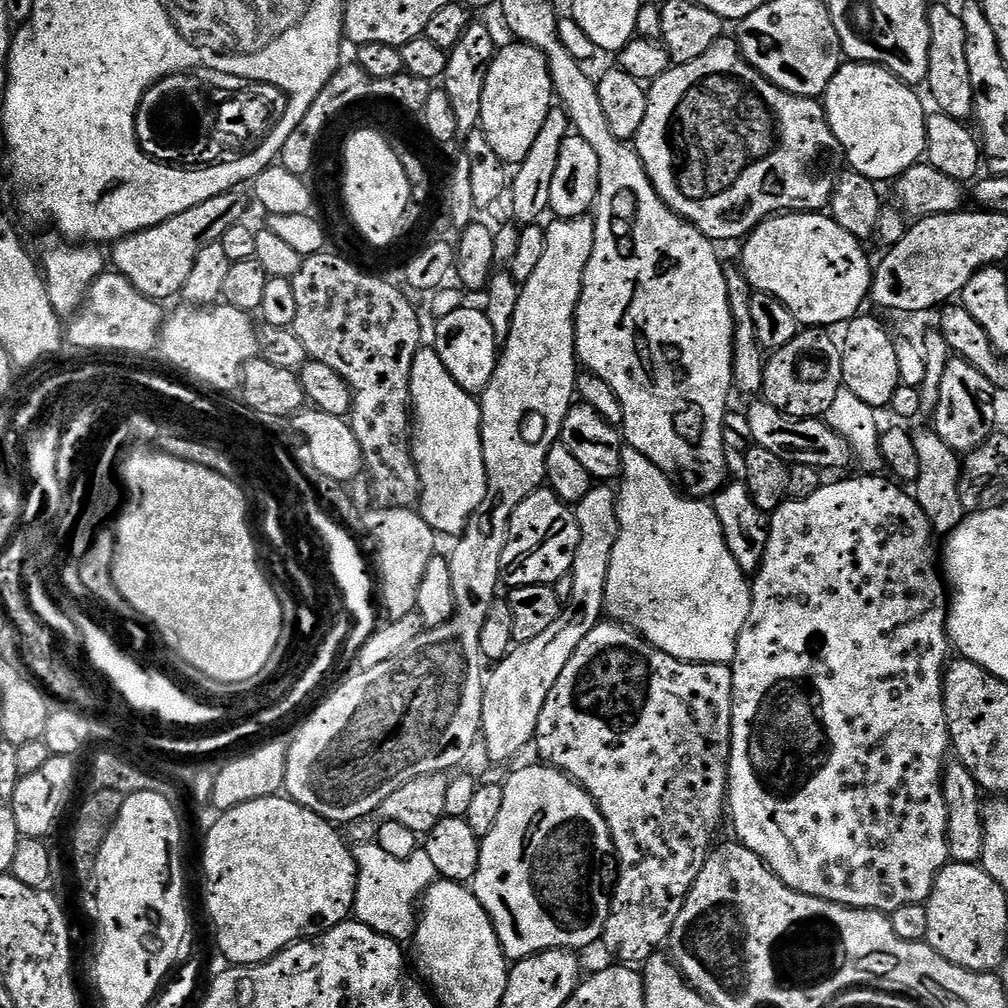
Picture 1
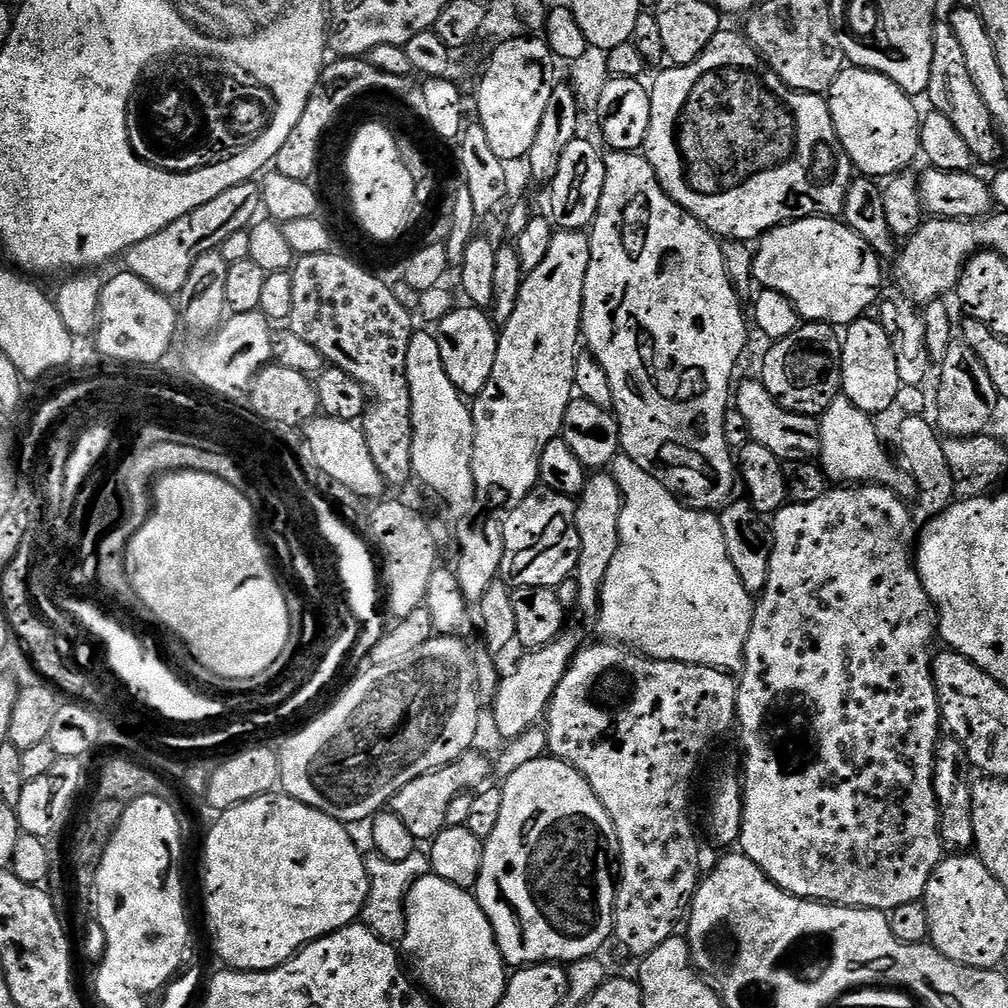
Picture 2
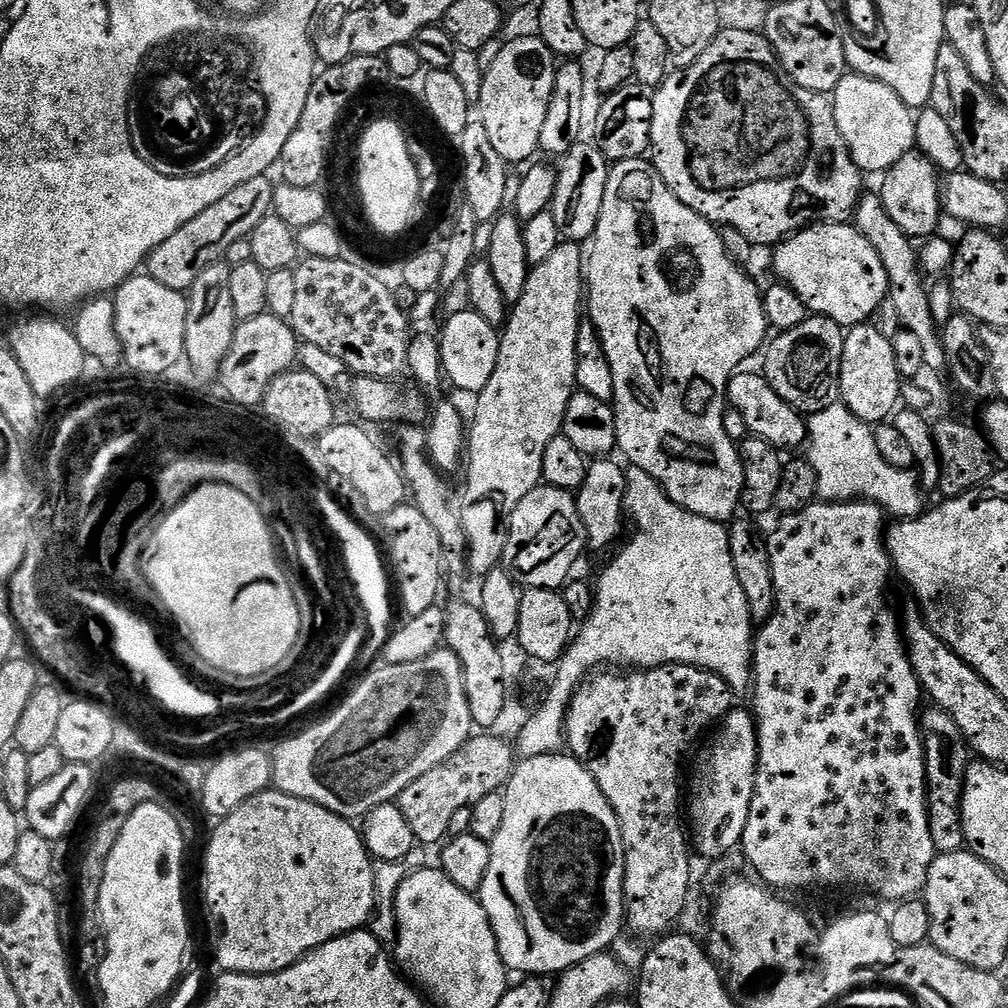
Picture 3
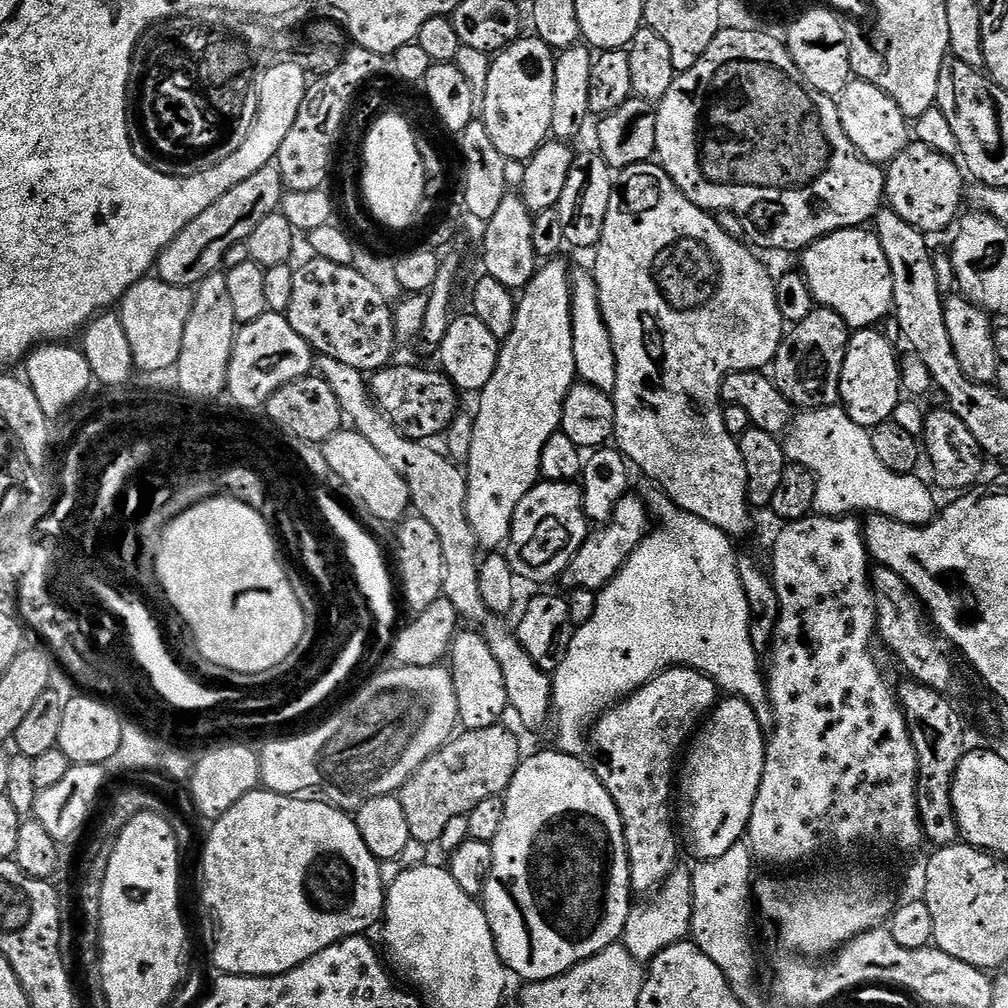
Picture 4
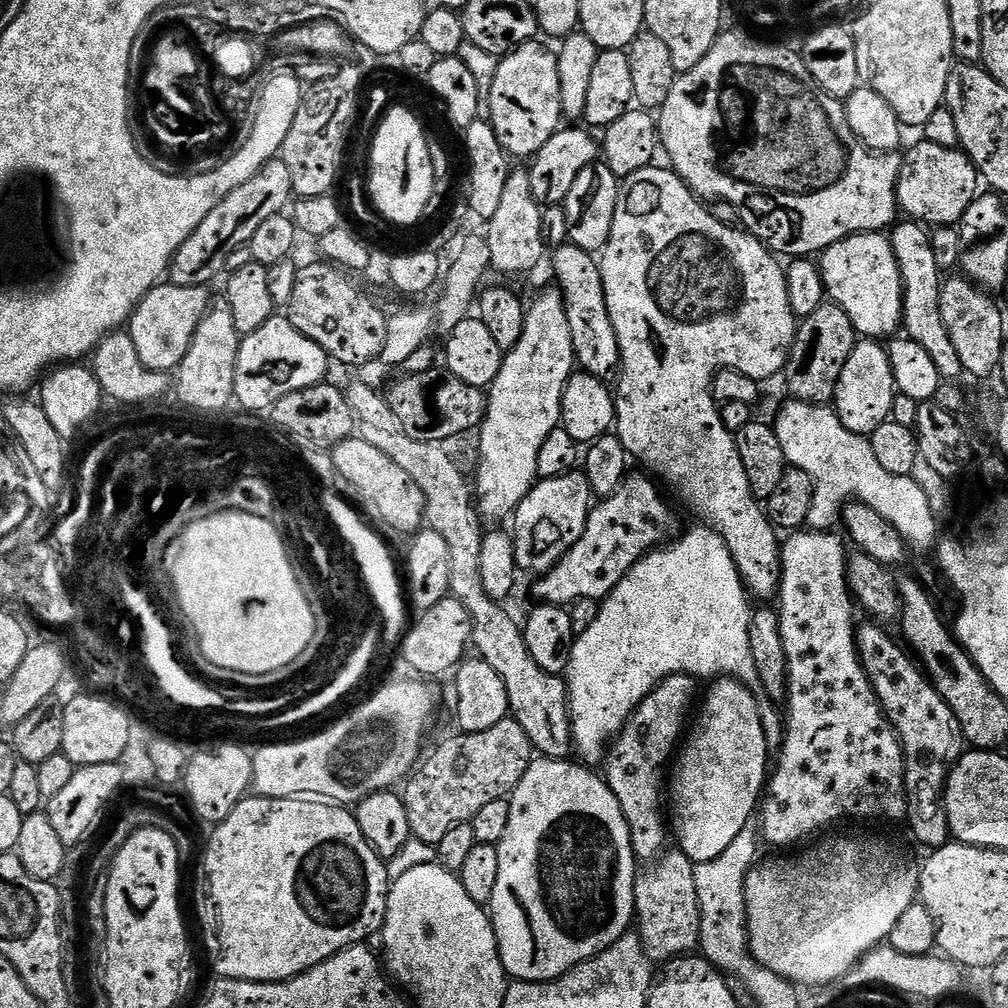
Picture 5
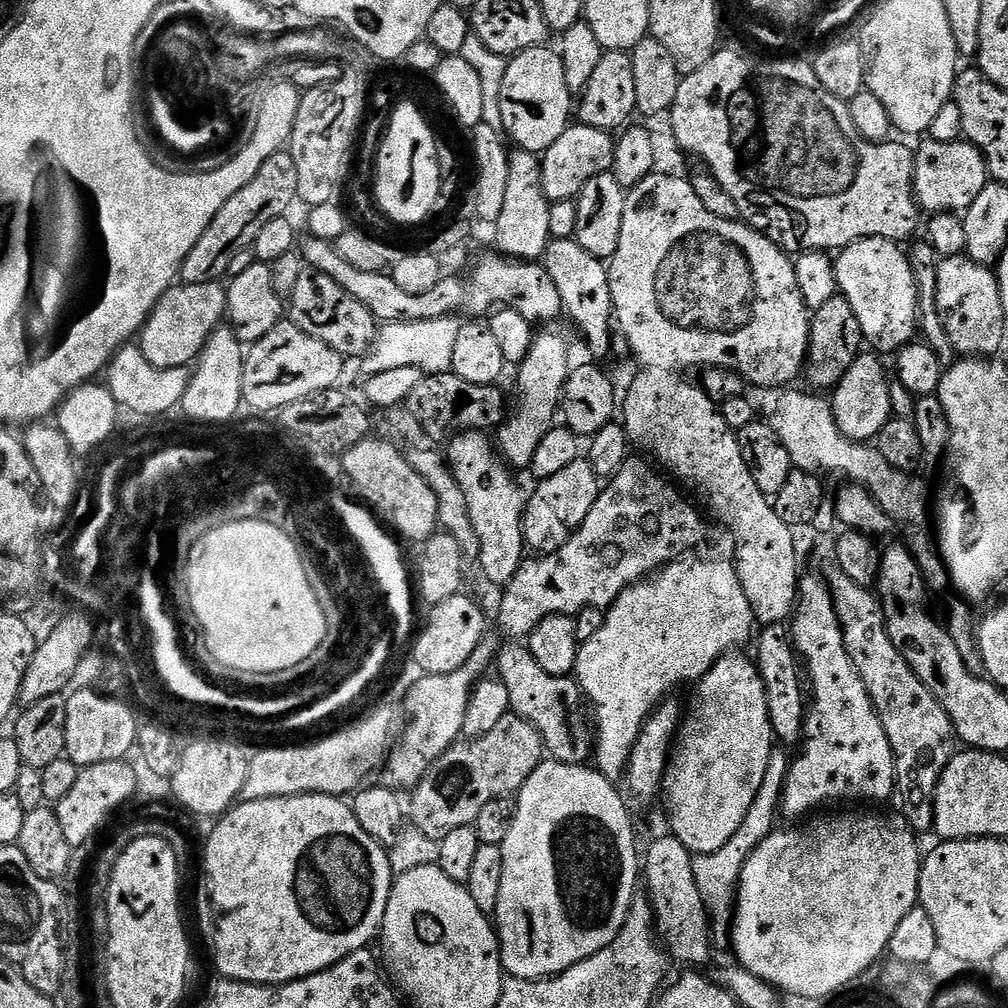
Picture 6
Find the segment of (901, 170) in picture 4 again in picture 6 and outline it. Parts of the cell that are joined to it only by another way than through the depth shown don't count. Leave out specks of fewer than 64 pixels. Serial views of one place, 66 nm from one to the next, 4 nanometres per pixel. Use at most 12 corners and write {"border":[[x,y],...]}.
{"border":[[963,138],[914,152],[912,190],[928,214],[967,212],[990,183]]}

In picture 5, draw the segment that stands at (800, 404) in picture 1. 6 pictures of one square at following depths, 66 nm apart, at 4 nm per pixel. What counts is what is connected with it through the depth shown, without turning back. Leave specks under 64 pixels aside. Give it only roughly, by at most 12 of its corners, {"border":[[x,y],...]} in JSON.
{"border":[[831,302],[803,317],[788,354],[791,395],[836,399],[858,342],[850,314]]}

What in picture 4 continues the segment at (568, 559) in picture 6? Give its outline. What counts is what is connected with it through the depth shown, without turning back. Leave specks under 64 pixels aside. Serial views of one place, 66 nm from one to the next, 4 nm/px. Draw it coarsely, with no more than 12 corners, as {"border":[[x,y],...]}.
{"border":[[635,494],[618,502],[568,567],[572,588],[605,588],[649,535]]}

